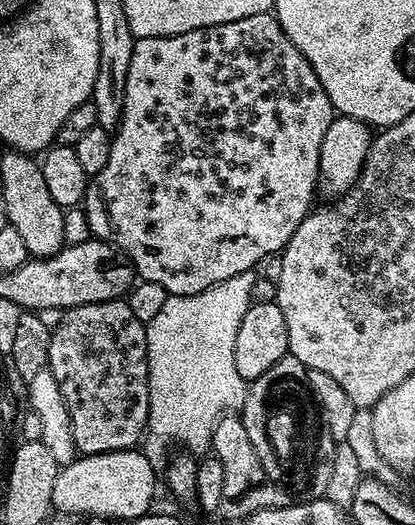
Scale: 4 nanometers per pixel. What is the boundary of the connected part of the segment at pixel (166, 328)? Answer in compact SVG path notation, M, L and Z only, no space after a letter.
M243 271L218 282L198 294L169 296L162 311L146 325L148 329L148 385L150 406L148 407L147 451L153 457L160 456L167 444L178 444L181 449L193 454L207 449L212 443L214 426L221 418L235 413L244 406L248 384L234 366L234 342L238 338L238 326L252 302L252 287L257 271Z

